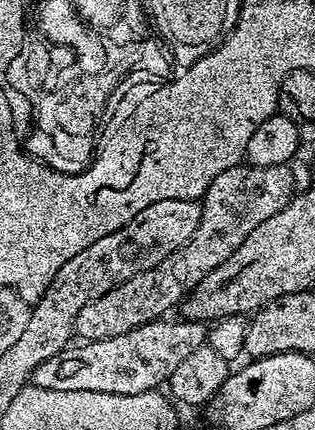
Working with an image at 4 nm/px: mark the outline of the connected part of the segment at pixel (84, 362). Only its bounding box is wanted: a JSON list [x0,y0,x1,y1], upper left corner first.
[32,318,208,396]

